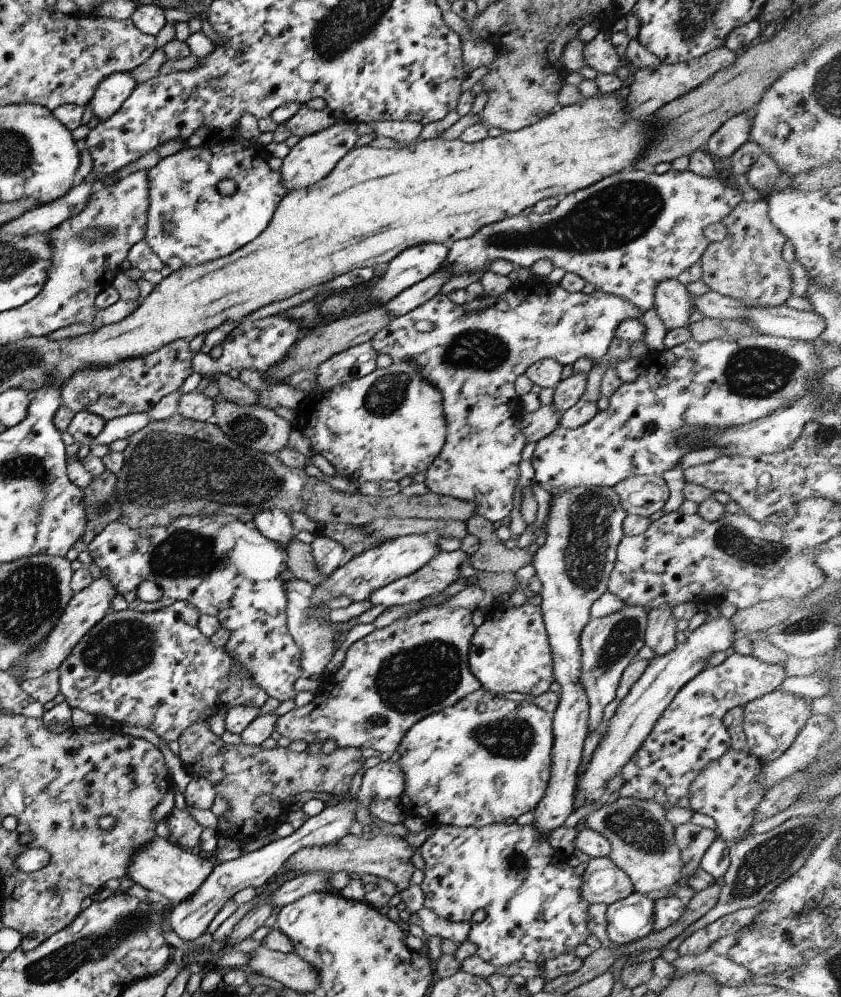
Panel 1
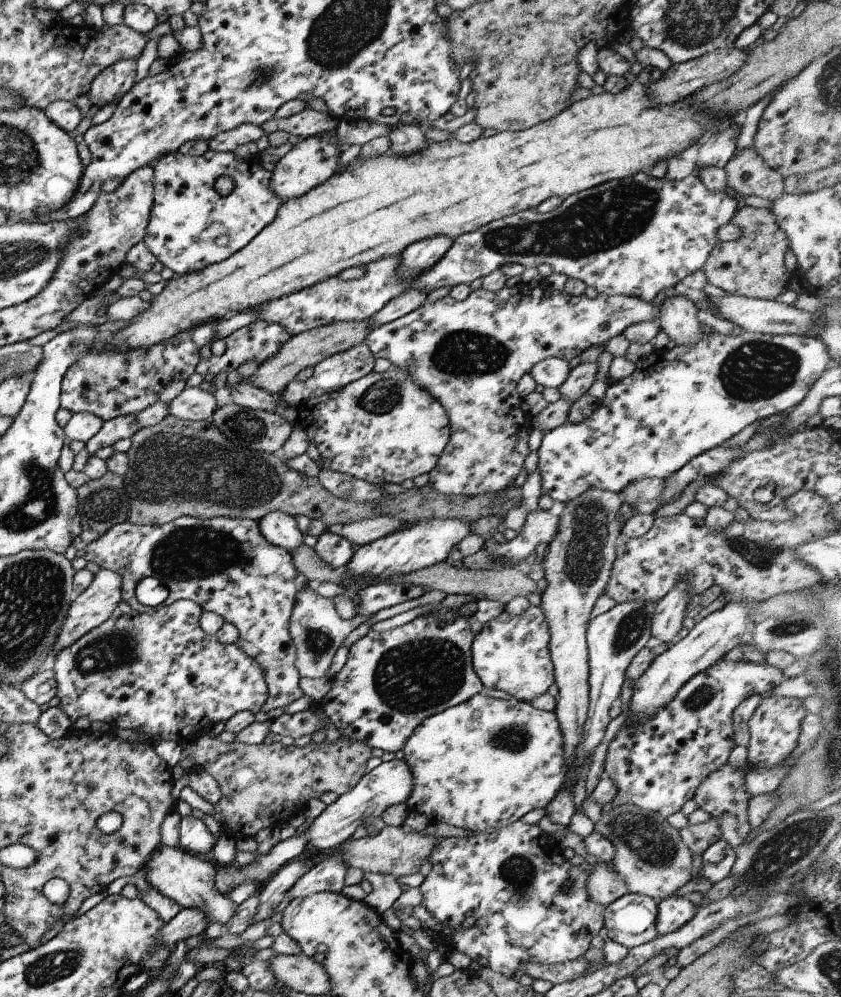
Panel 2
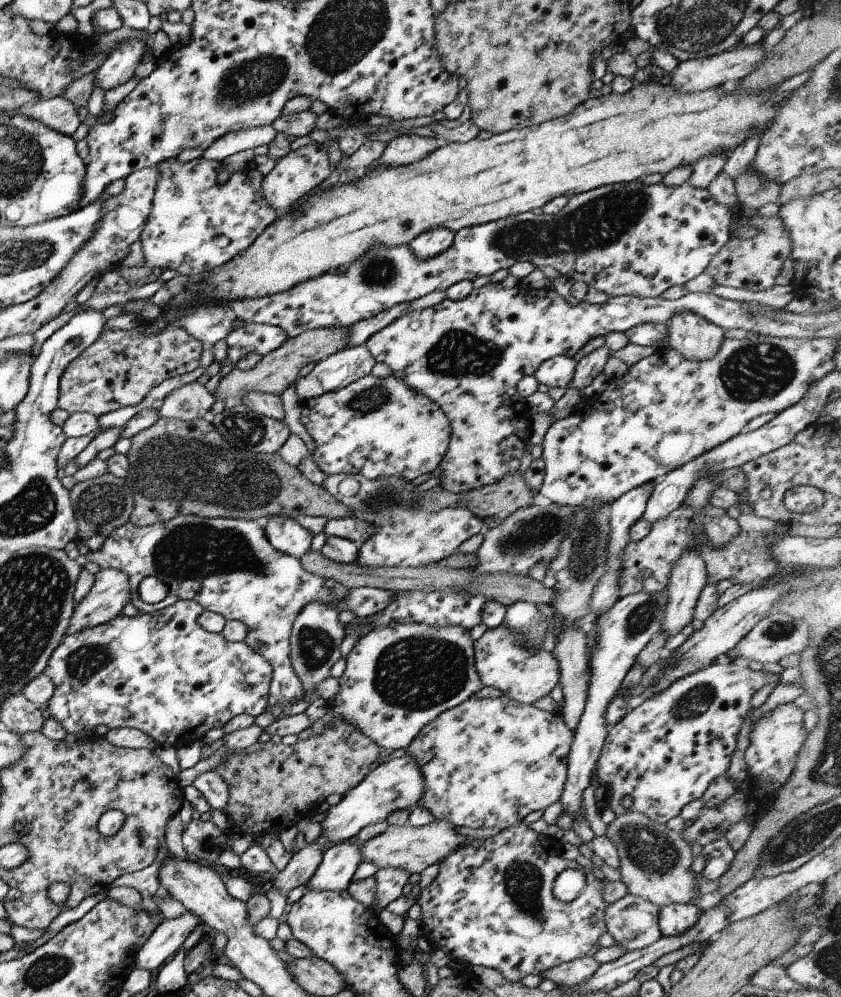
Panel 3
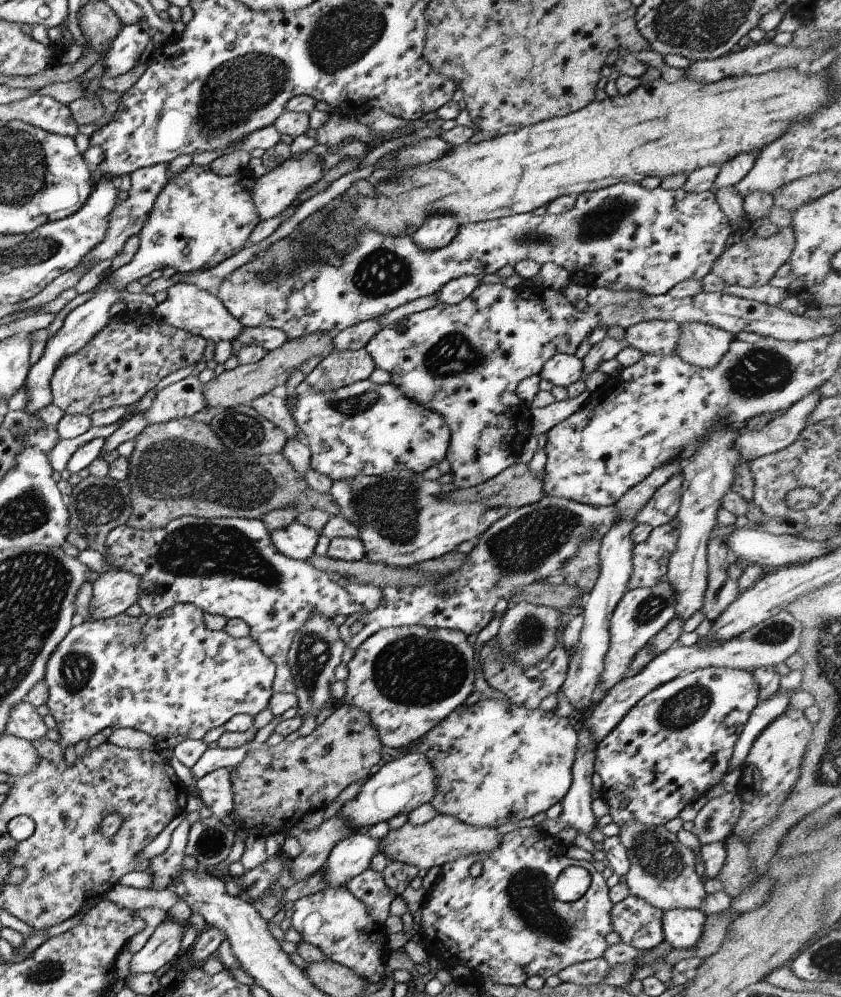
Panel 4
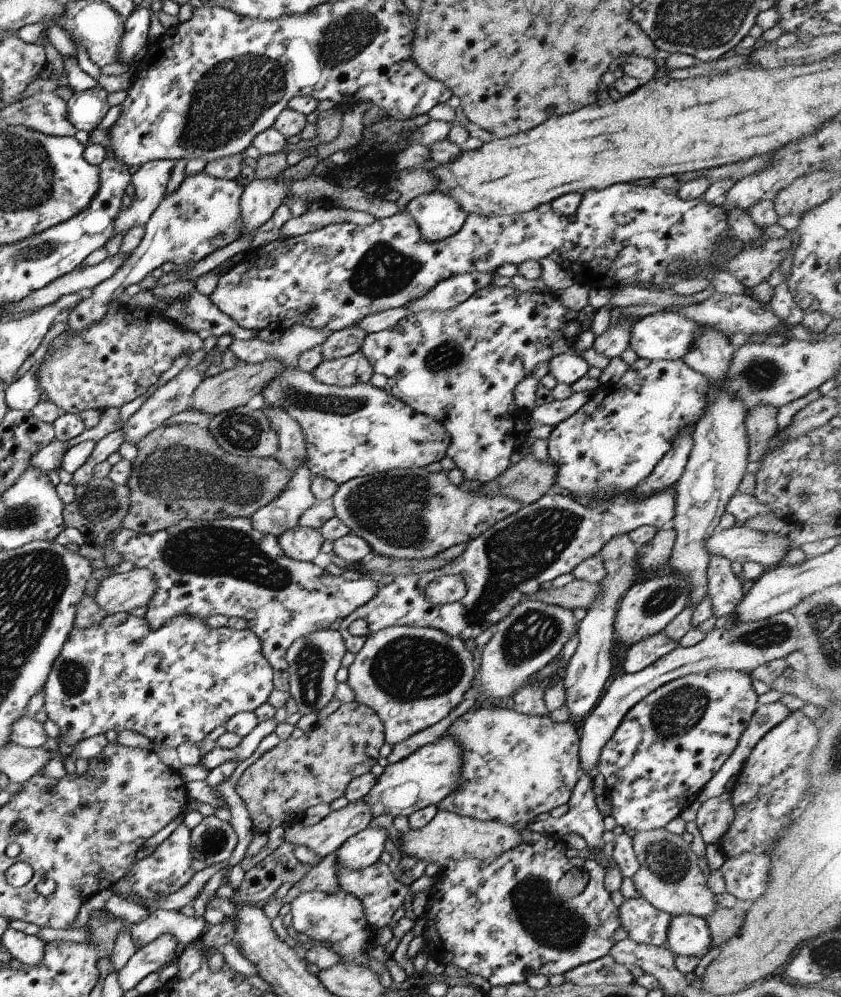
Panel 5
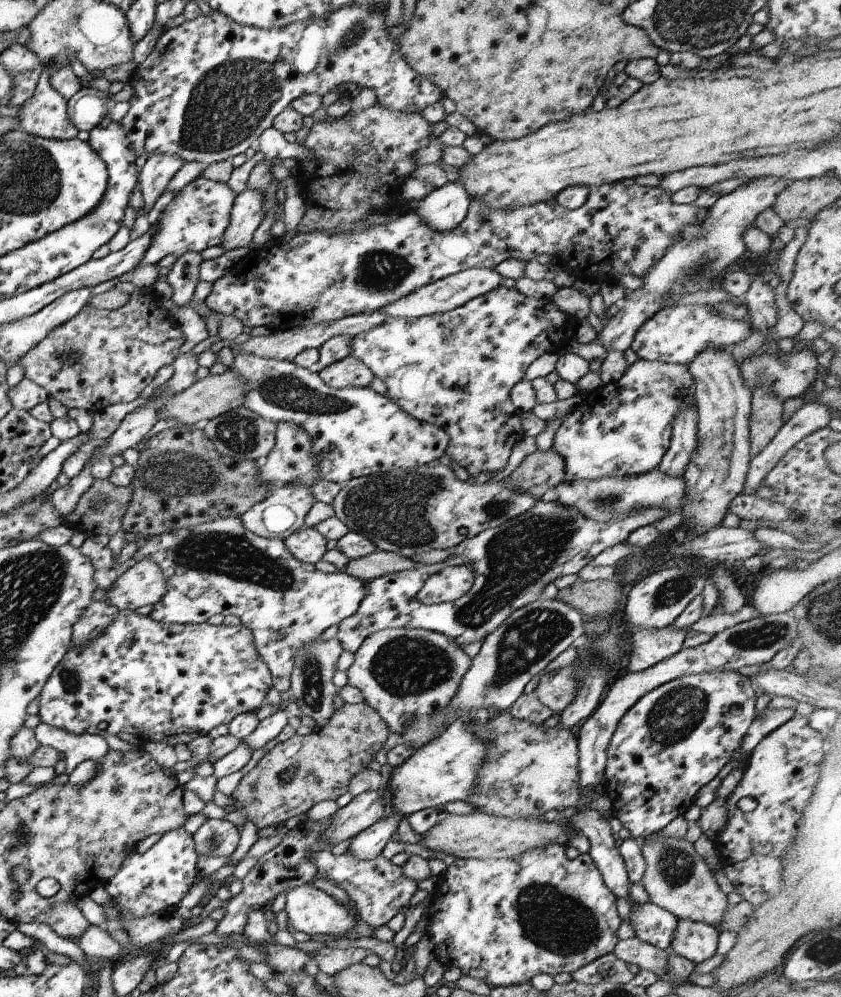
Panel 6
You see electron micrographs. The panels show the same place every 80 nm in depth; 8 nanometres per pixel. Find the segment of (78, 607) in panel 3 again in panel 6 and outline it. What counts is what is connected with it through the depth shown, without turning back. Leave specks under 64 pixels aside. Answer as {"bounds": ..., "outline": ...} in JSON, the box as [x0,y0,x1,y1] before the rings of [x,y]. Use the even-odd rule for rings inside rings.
{"bounds":[105,559,165,611],"outline":[[[143,559],[116,578],[112,588],[105,590],[105,598],[118,611],[134,611],[156,603],[165,591],[165,580],[157,563]]]}

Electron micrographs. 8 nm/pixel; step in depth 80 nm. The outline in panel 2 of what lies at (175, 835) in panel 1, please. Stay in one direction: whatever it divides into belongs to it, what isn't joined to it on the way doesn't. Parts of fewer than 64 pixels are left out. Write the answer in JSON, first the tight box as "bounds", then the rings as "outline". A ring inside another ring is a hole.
{"bounds":[178,815,215,859],"outline":[[[191,815],[182,816],[178,822],[178,848],[211,859],[211,850],[215,844],[214,836],[206,829],[201,819]]]}

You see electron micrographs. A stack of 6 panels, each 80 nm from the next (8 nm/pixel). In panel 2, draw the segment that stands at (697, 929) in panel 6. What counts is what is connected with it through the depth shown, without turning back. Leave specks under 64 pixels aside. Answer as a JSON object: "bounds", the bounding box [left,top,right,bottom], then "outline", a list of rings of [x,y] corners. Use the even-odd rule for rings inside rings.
{"bounds":[655,895,696,935],"outline":[[[671,895],[656,903],[657,918],[655,930],[659,935],[666,935],[676,931],[688,920],[693,918],[696,908],[693,903],[683,897]]]}

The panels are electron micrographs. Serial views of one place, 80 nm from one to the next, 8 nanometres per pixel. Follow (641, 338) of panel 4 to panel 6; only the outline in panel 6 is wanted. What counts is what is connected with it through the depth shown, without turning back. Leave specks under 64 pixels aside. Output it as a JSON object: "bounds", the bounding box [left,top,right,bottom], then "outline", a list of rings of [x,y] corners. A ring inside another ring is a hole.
{"bounds":[630,305,751,365],"outline":[[[681,305],[663,307],[652,314],[634,334],[630,349],[639,359],[688,365],[693,357],[707,345],[728,350],[743,340],[751,331],[749,322],[736,321],[718,315],[709,305]]]}

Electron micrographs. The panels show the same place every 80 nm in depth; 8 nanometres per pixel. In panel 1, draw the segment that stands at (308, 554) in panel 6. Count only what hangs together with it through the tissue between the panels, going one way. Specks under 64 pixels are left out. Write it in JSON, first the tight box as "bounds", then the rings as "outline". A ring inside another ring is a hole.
{"bounds":[251,510,295,547],"outline":[[[259,510],[251,518],[261,536],[267,538],[267,540],[271,540],[271,542],[275,542],[275,544],[285,547],[286,544],[289,544],[295,538],[295,532],[291,528],[289,515],[281,510]]]}

